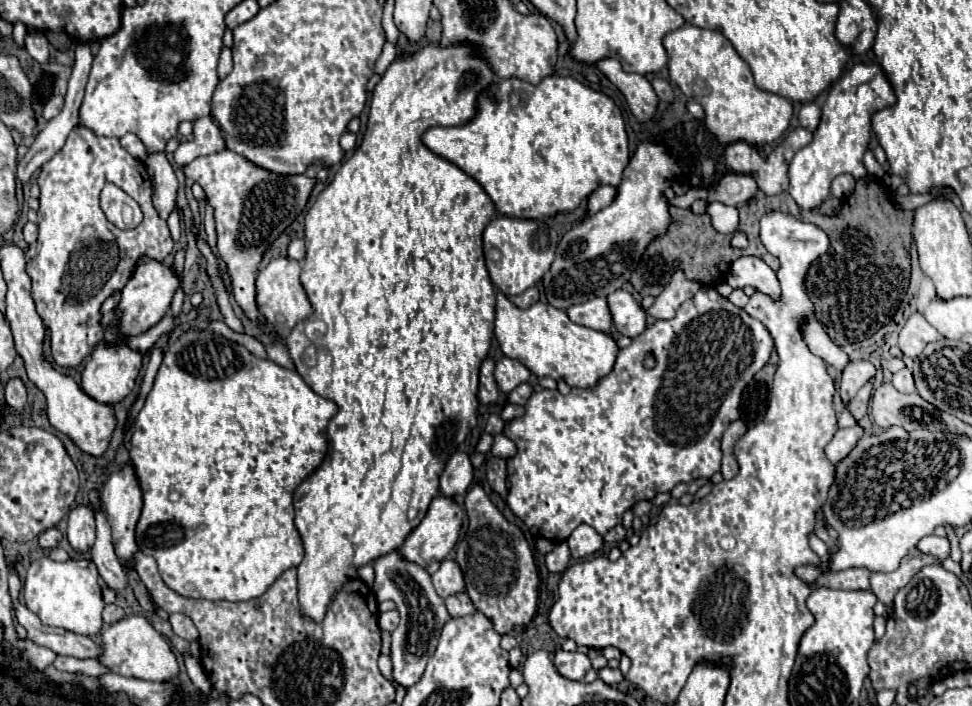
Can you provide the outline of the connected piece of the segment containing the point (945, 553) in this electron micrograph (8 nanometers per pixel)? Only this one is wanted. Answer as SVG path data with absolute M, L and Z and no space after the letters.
M927 535L917 543L917 549L921 549L923 553L931 553L935 557L941 557L941 561L943 561L949 557L949 539L937 537L937 535Z

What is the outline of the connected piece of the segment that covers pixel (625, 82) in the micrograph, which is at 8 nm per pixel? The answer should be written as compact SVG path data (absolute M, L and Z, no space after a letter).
M605 57L597 63L593 63L629 101L629 109L637 117L637 121L649 121L655 115L657 107L657 95L651 87L651 83L637 73L625 73L621 69L621 63L613 57Z

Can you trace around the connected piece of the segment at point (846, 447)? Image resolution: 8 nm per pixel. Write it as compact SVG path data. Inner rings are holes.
M855 423L853 427L847 427L847 429L839 429L835 433L835 437L831 439L831 443L825 447L827 459L833 465L837 465L839 461L843 461L853 451L853 447L857 445L857 441L861 437L863 437L863 427L859 423Z

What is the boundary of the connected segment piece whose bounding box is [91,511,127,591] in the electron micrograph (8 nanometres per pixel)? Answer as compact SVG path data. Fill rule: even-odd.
M95 511L96 540L92 547L91 560L95 563L99 575L113 591L121 591L127 587L125 571L115 555L113 541L111 541L111 527L105 519L105 513Z

